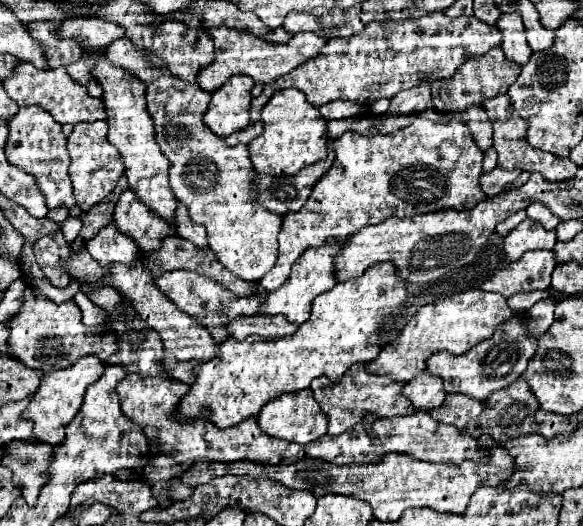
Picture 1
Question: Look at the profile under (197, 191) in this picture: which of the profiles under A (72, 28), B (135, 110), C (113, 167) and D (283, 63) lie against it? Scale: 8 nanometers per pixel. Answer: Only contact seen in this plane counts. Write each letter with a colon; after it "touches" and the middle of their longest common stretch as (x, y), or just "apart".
A: touches (113, 42)
B: touches (151, 119)
C: apart
D: touches (202, 88)

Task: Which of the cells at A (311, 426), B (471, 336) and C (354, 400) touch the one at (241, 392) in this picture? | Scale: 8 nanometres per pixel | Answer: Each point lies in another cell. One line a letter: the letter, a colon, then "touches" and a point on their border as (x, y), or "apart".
A: touches (281, 395)
B: touches (376, 357)
C: touches (339, 378)

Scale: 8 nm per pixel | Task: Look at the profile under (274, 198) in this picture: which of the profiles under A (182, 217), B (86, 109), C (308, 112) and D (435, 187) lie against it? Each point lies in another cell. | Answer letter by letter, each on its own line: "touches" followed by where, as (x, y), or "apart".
A: apart
B: apart
C: touches (299, 170)
D: touches (316, 182)

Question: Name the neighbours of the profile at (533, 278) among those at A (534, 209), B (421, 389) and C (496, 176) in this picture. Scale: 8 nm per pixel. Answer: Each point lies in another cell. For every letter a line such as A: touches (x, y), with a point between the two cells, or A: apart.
A: apart
B: apart
C: apart

